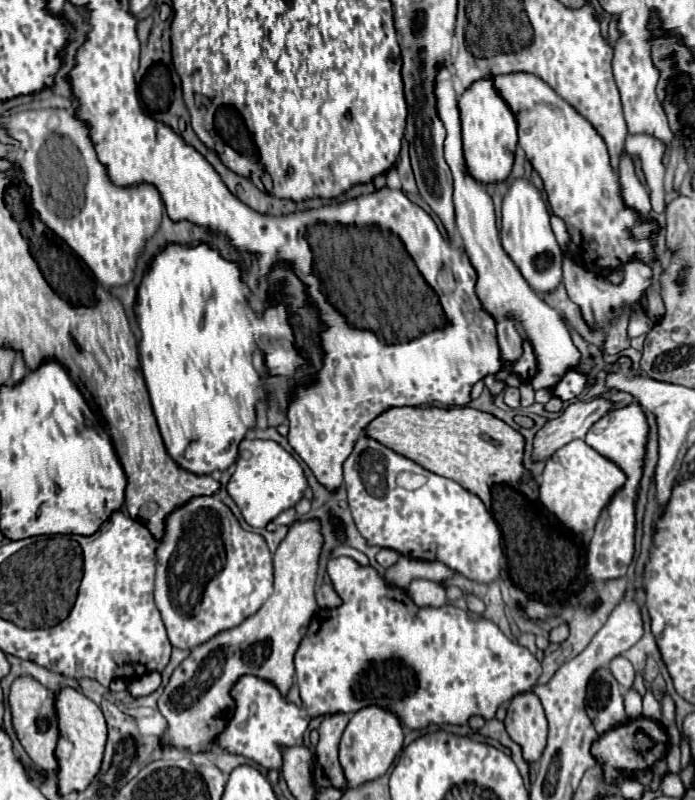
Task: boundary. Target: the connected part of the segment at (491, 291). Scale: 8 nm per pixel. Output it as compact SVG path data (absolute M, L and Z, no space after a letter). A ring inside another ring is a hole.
M445 65L437 67L437 77L435 77L435 99L437 99L437 115L447 131L445 135L445 161L451 169L453 175L453 203L455 203L455 219L457 219L457 233L463 239L465 253L471 259L471 265L475 267L479 279L477 279L477 297L481 299L483 307L493 315L493 317L511 317L519 321L525 337L531 341L535 355L537 355L537 365L539 373L531 379L533 389L549 389L553 387L567 369L575 367L579 363L579 351L571 341L567 325L561 321L561 315L549 307L523 279L511 257L503 251L499 231L495 225L495 213L493 213L493 201L489 193L483 189L479 181L475 181L467 167L465 167L465 157L463 157L463 141L461 141L461 119L459 119L459 107L457 107L457 97L451 81L451 71Z

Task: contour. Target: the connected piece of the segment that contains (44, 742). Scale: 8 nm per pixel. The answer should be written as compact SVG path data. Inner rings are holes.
M19 677L11 685L9 693L9 707L11 707L11 721L13 721L13 731L31 757L31 761L43 769L43 771L57 771L57 759L55 759L55 745L57 745L57 719L53 711L53 693L37 683L31 677Z

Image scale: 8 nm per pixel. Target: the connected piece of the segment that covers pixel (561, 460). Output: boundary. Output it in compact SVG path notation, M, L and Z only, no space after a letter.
M573 439L547 459L539 483L539 501L573 533L591 537L601 509L623 483L625 473L611 459L597 453L583 439Z

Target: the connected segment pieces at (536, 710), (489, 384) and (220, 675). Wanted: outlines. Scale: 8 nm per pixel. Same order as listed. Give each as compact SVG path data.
M523 693L509 703L505 729L521 747L525 763L535 765L547 743L547 719L537 695Z
M487 375L487 377L483 379L483 383L485 383L485 387L491 391L491 397L493 397L493 399L495 399L501 391L505 391L505 387L507 387L507 383L505 383L505 381L495 379L493 375Z
M295 509L283 511L275 524L291 525L291 529L273 555L275 583L271 597L241 625L221 631L207 643L195 647L175 669L161 695L159 713L167 719L167 729L159 743L161 749L177 747L189 755L209 753L233 717L235 699L231 689L241 675L255 675L271 681L283 697L289 693L295 673L293 655L317 611L315 577L323 537L319 533L319 521L295 521Z

